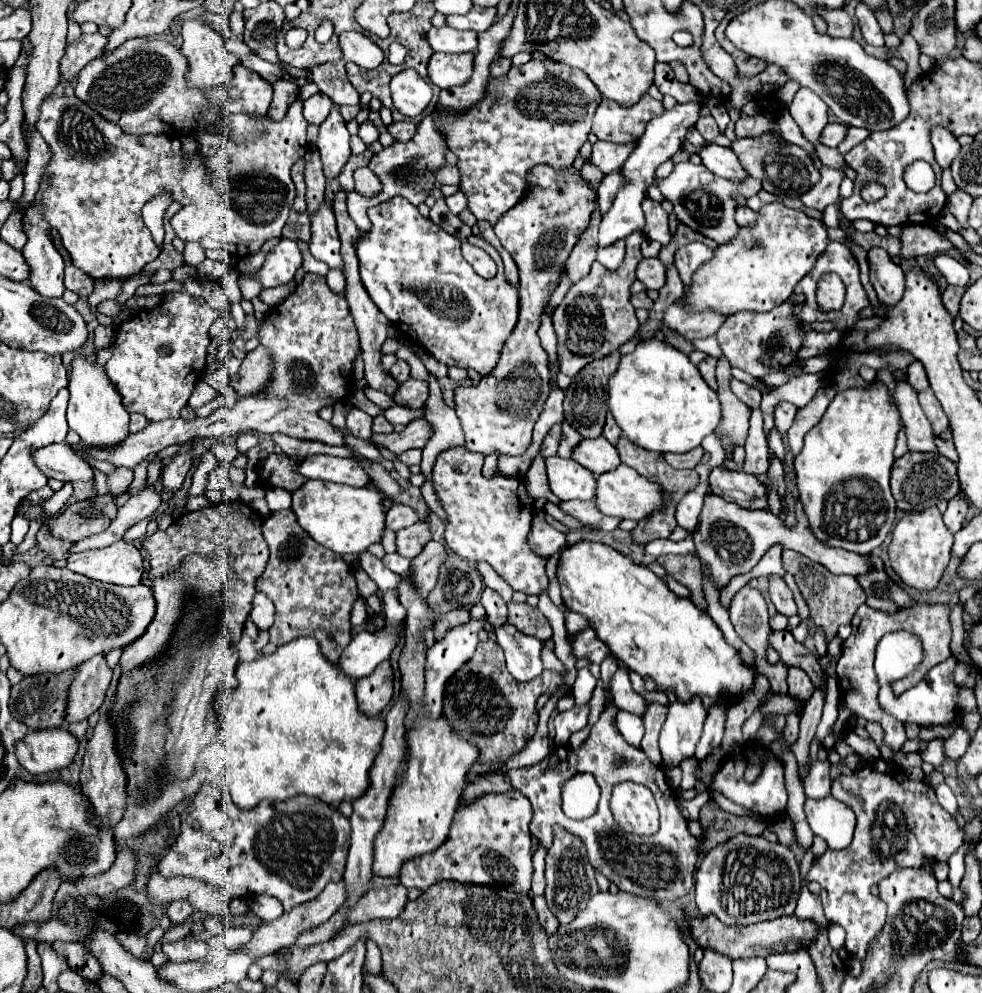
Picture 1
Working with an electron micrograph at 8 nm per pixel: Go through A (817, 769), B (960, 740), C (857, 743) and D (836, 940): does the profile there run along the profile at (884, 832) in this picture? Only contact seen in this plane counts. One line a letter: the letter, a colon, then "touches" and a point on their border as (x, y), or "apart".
A: touches (830, 786)
B: apart
C: touches (872, 760)
D: touches (842, 930)

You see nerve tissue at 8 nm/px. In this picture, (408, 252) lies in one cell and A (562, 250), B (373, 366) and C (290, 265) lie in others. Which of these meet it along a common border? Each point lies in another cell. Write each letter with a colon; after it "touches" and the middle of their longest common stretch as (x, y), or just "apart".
A: touches (509, 334)
B: touches (369, 295)
C: apart

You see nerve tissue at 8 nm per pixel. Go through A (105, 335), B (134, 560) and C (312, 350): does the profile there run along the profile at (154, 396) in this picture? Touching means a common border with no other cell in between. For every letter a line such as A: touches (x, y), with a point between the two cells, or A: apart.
A: touches (115, 336)
B: apart
C: touches (164, 419)

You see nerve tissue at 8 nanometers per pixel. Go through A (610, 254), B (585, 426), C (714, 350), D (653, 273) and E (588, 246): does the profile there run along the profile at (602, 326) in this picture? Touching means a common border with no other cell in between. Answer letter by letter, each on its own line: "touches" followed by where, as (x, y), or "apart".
A: touches (619, 264)
B: touches (593, 360)
C: apart
D: touches (636, 268)
E: touches (585, 275)

